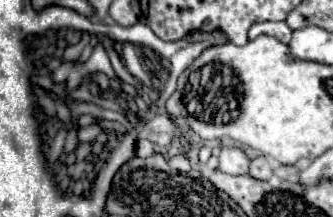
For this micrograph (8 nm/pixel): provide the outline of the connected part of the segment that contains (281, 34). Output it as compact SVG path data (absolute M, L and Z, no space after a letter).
M277 20L277 22L259 22L259 24L253 24L249 28L249 40L255 40L261 34L275 36L277 40L281 40L285 44L291 40L291 28L283 20Z

